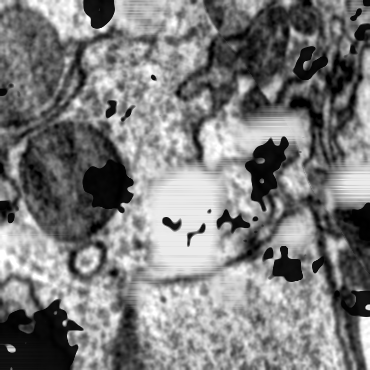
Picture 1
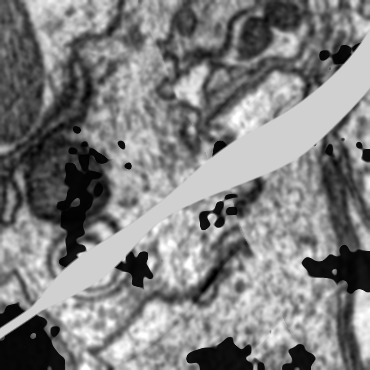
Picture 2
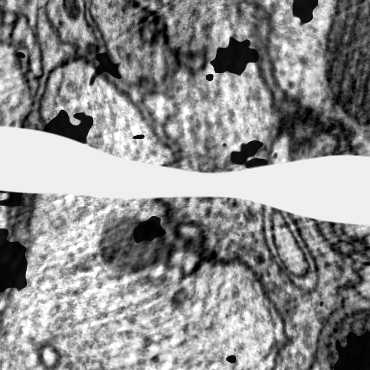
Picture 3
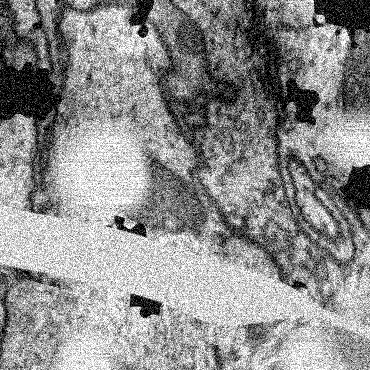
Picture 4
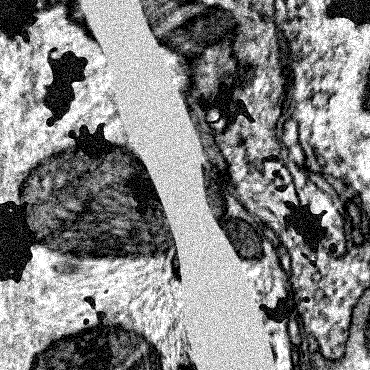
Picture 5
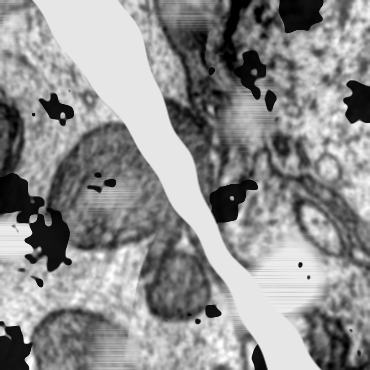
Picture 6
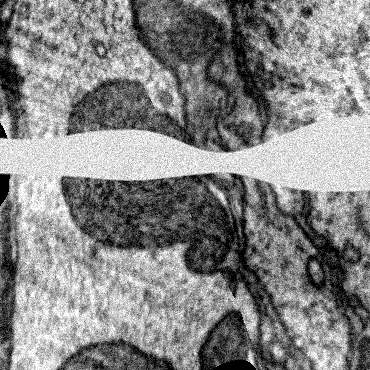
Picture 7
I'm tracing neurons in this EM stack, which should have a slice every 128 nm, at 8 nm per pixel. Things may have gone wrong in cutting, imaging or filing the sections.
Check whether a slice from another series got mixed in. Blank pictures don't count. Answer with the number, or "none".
none

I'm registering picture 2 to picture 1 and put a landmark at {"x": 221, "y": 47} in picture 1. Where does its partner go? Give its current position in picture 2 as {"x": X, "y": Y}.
{"x": 184, "y": 14}

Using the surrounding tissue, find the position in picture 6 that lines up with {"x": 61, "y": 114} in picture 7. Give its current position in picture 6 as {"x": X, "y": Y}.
{"x": 56, "y": 157}

